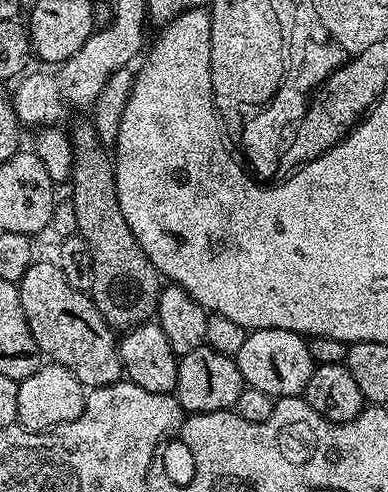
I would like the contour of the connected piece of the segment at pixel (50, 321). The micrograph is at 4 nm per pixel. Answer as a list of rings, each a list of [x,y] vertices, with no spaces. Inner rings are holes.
[[[33,262],[17,286],[33,341],[37,341],[40,352],[50,362],[69,369],[87,389],[120,382],[124,369],[119,360],[116,332],[103,320],[90,294],[73,289],[73,285],[65,281],[58,262]]]

